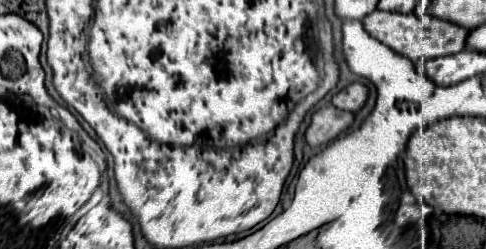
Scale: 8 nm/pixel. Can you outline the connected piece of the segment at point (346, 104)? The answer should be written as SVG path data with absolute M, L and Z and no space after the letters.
M350 84L338 94L332 96L332 106L338 110L348 110L348 112L358 112L368 98L368 88L364 84Z

